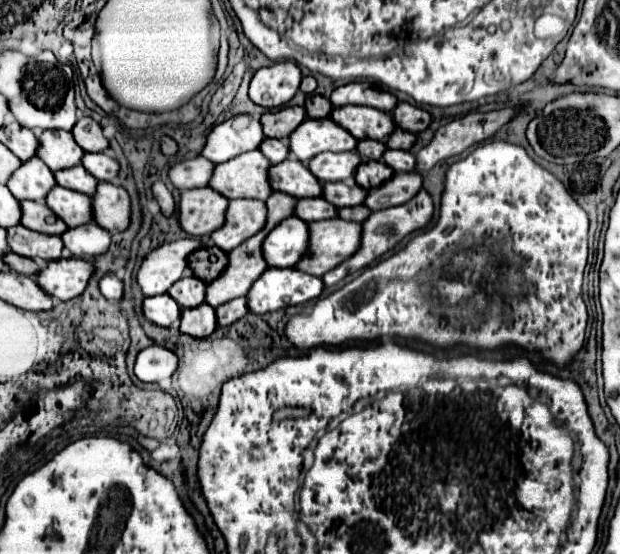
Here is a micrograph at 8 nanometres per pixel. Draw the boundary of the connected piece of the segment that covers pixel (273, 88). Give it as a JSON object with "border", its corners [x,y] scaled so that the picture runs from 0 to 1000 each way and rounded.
{"border":[[[468,110],[423,121],[410,132],[403,146],[403,179],[429,197],[455,193],[481,164],[484,143],[487,135],[481,117]]]}

